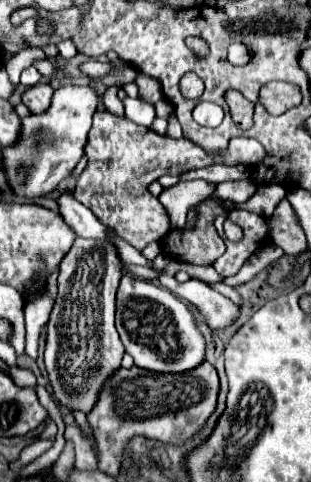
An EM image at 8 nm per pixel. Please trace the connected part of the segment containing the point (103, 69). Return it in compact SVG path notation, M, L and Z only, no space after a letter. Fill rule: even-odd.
M88 61L82 65L82 73L86 77L102 77L110 71L110 65L108 63L102 63L102 61Z

